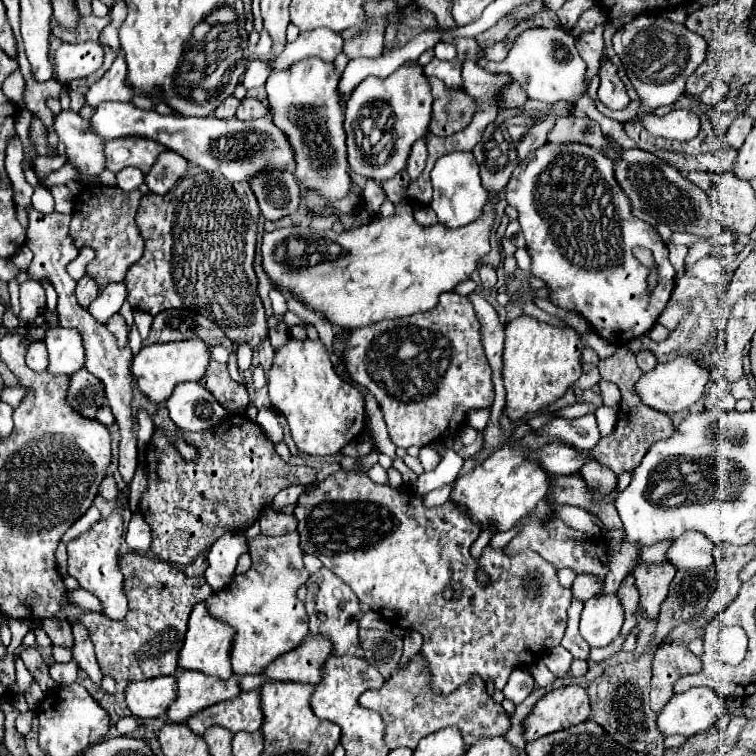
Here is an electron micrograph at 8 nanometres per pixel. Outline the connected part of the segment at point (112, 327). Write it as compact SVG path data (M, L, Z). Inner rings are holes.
M112 315L112 319L108 319L106 323L106 329L116 337L118 341L118 347L124 347L128 343L128 331L126 331L126 323L122 319L122 315Z

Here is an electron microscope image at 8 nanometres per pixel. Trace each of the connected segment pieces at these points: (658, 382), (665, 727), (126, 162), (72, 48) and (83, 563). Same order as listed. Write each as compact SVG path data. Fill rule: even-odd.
M694 351L692 355L680 355L678 359L656 365L652 371L644 373L636 385L636 391L648 407L654 407L658 411L672 415L694 405L704 395L704 387L708 379L710 379L710 369L704 367L700 359L700 351Z
M692 687L674 695L658 715L658 729L662 735L694 735L706 731L726 713L724 699L710 687Z
M122 137L106 141L106 167L114 173L122 171L124 167L138 167L142 173L148 173L156 163L158 155L164 153L168 147L156 143L154 139L142 137Z
M92 41L80 45L60 43L60 47L54 53L56 79L60 83L68 83L72 79L88 77L102 65L102 57L104 57L104 49Z
M112 513L108 519L98 521L90 531L78 535L68 543L68 575L78 579L80 587L94 593L110 619L124 619L128 613L128 599L124 595L124 575L118 565L118 549L124 535L122 517Z

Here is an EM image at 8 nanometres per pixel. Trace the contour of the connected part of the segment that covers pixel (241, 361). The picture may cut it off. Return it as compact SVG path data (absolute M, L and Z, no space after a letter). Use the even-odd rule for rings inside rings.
M242 343L236 351L236 357L238 357L238 367L240 371L246 371L250 369L250 361L252 361L252 347L248 343Z

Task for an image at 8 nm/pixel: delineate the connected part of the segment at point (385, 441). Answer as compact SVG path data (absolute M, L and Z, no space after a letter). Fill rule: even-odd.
M366 393L366 395L364 395L364 401L366 401L366 417L368 417L370 435L372 435L374 443L376 443L376 447L378 447L382 453L386 453L386 455L390 455L391 459L394 459L394 455L396 455L396 445L392 443L392 439L390 439L390 435L388 435L388 429L386 429L386 423L384 423L384 419L382 419L382 411L380 411L376 399L374 399L370 393Z

